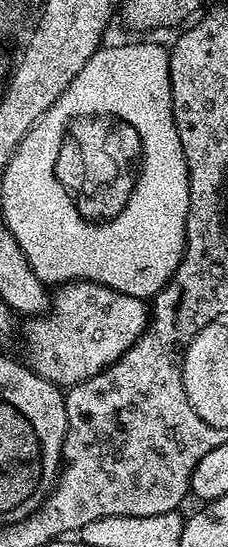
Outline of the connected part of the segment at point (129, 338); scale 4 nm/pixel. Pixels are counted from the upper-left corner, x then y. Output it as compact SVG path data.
M76 279L73 283L61 284L53 292L48 317L25 320L30 352L24 359L34 374L69 389L80 381L88 381L88 377L96 377L124 357L124 353L128 353L128 349L132 349L135 341L146 332L147 322L147 300L86 279Z

